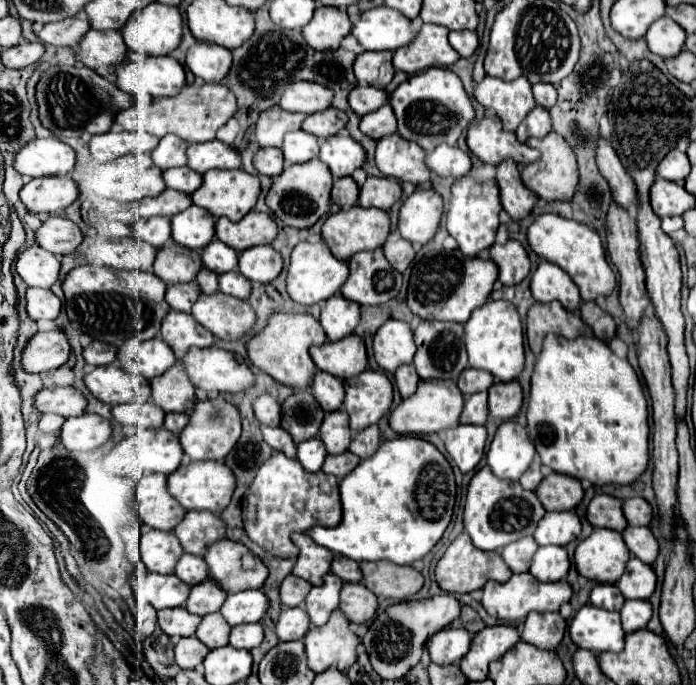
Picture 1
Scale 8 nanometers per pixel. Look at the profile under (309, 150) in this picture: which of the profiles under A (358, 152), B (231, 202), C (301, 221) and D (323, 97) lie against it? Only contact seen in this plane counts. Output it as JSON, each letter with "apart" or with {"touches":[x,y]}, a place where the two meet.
{"A":{"touches":[319,147]},"B":"apart","C":{"touches":[303,161]},"D":"apart"}

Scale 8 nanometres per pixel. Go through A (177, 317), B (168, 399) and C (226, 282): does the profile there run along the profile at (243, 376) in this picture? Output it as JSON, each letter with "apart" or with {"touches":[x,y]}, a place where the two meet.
{"A":{"touches":[196,346]},"B":{"touches":[188,376]},"C":"apart"}

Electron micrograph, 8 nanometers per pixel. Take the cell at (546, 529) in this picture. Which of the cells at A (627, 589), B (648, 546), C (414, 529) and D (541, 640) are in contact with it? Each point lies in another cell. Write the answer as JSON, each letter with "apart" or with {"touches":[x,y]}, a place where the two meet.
{"A":"apart","B":"apart","C":"apart","D":"apart"}

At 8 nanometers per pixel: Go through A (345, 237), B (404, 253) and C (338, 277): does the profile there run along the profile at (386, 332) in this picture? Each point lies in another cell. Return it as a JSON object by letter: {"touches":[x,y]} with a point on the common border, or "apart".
{"A":"apart","B":"apart","C":"apart"}

